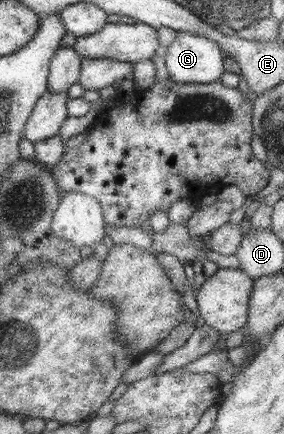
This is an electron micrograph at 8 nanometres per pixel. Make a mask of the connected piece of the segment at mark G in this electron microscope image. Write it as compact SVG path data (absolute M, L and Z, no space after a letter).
M179 31L164 56L169 78L179 84L219 81L226 72L221 51L211 39Z

